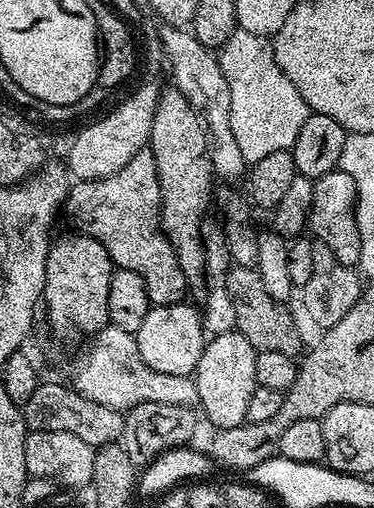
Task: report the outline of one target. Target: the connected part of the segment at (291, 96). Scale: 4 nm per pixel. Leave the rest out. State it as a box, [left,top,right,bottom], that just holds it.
[217,29,309,164]

